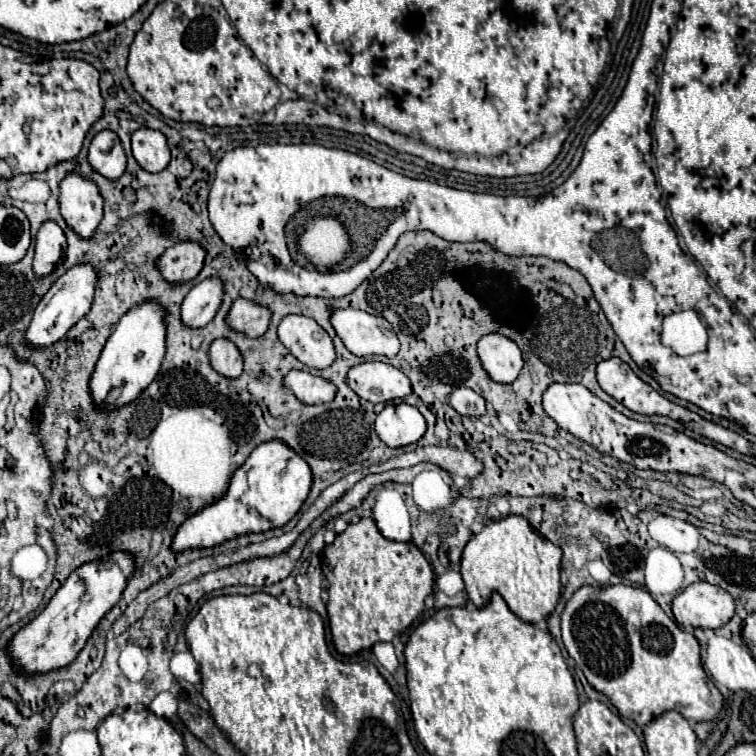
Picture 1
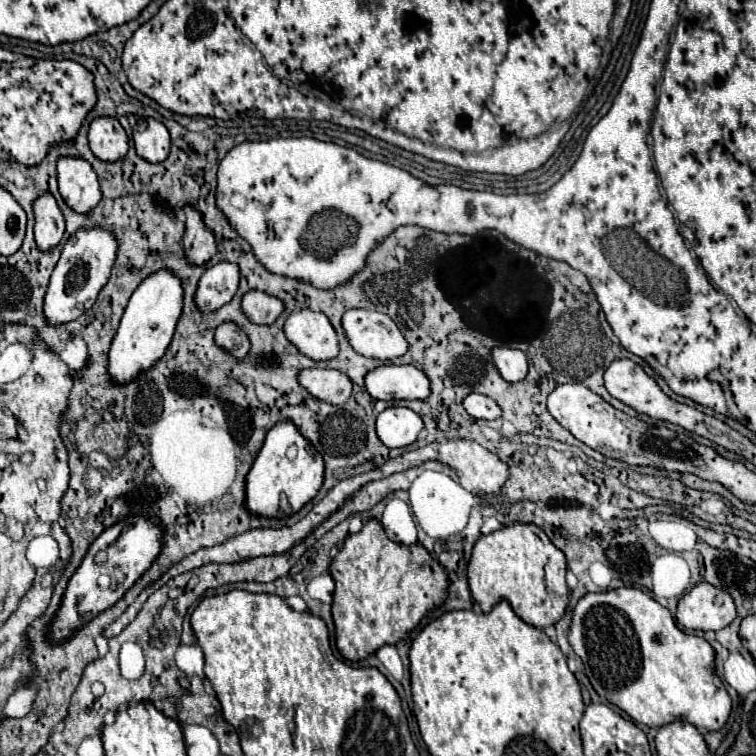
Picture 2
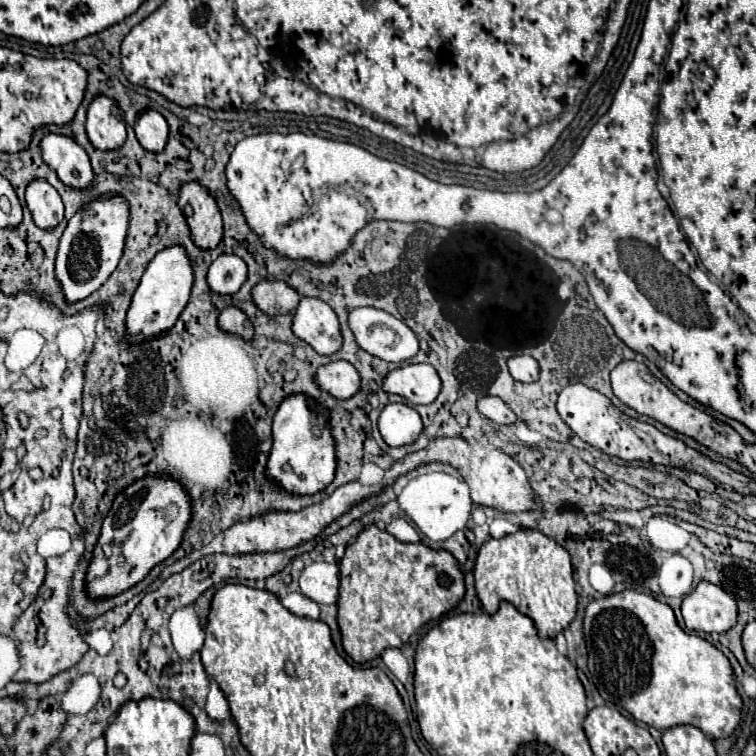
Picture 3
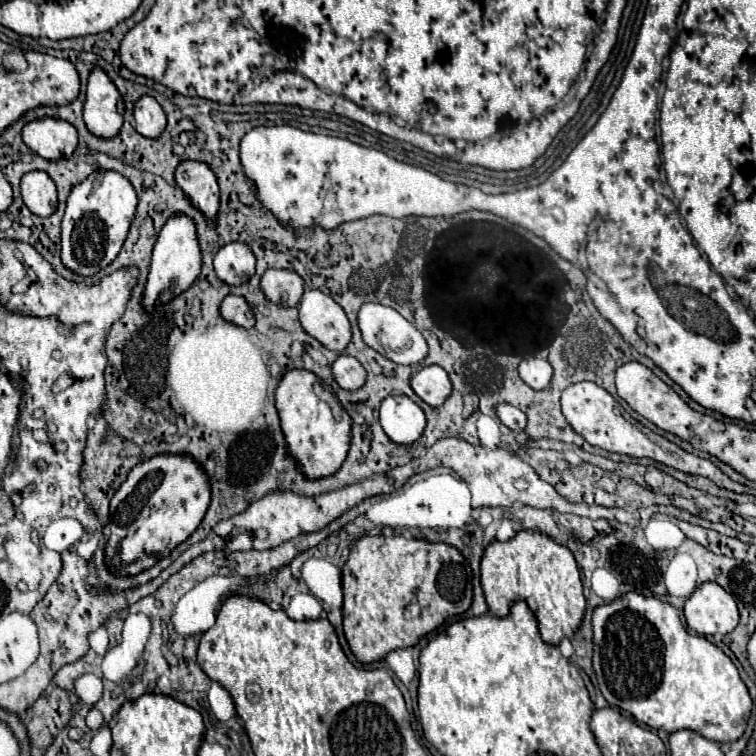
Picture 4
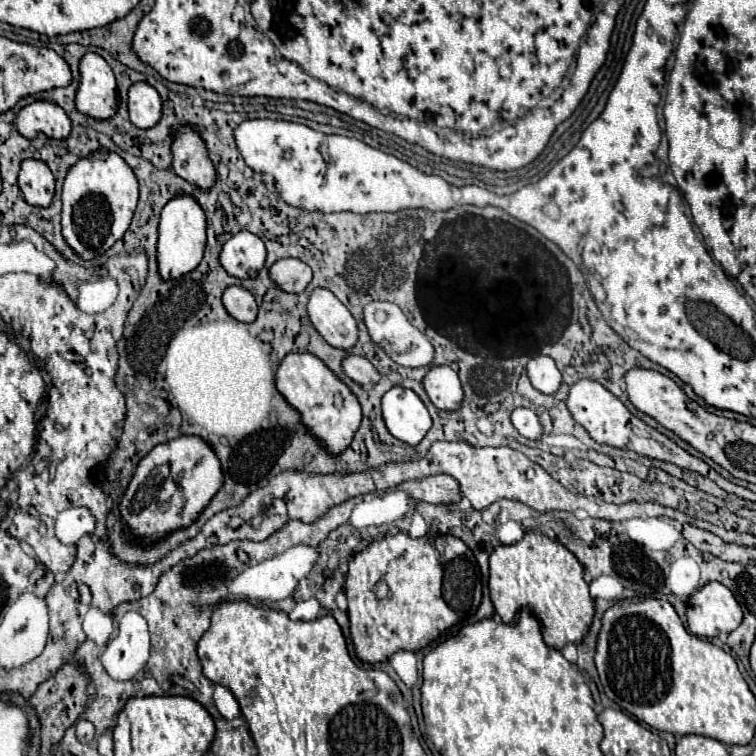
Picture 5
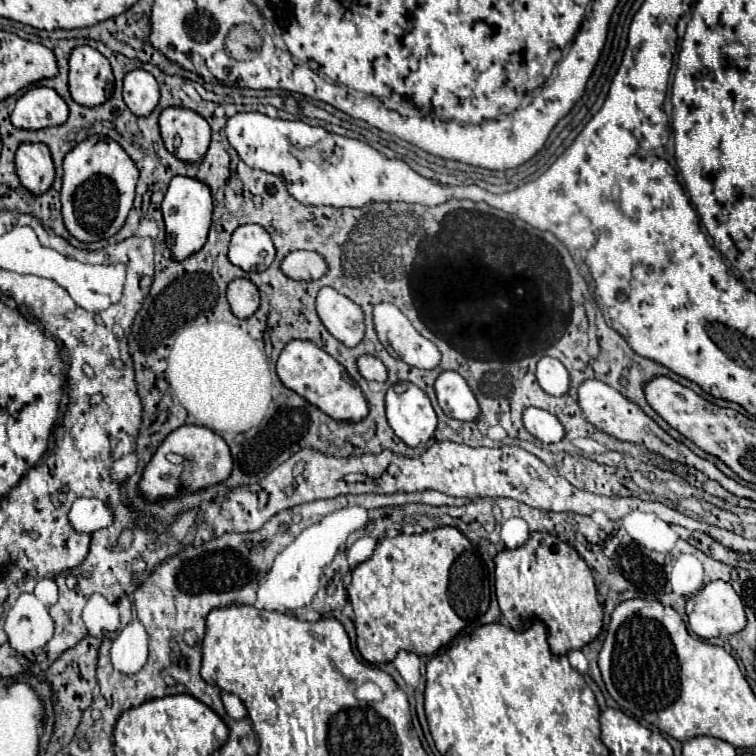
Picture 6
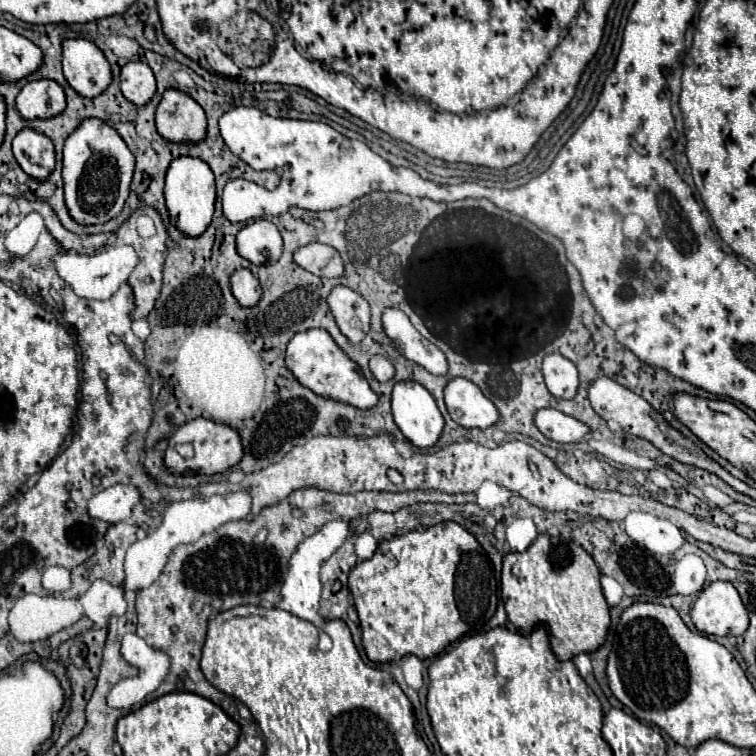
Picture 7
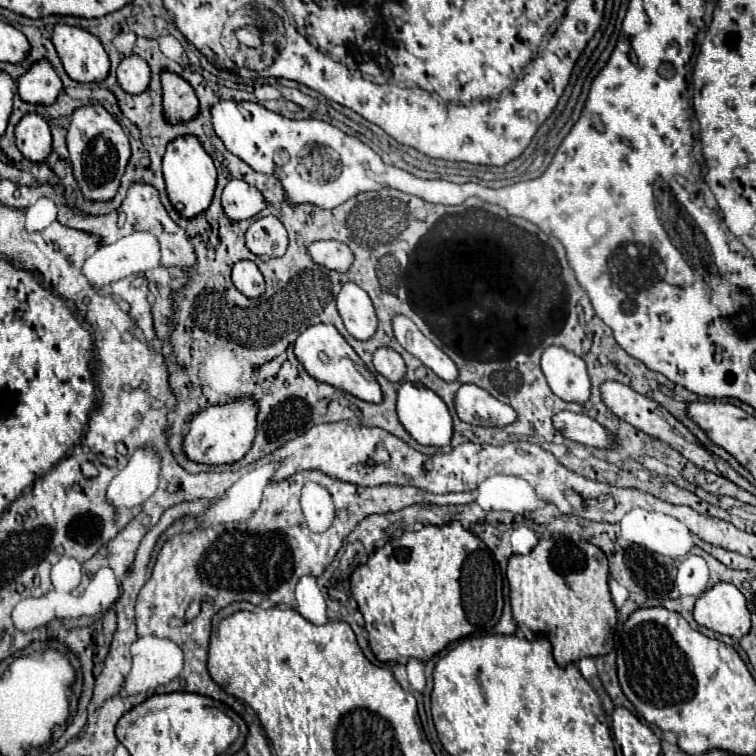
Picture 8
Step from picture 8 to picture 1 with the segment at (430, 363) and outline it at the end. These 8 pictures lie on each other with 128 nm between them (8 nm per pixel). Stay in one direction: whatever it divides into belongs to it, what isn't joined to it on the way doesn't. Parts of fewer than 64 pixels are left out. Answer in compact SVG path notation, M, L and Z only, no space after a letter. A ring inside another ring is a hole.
M336 310L332 312L332 326L344 346L356 356L382 354L392 358L400 348L400 342L388 320L372 316L364 310Z

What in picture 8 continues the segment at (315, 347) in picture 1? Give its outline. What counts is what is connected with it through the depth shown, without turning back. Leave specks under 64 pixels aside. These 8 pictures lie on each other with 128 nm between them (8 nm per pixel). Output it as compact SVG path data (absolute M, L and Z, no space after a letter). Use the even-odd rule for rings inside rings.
M354 282L344 284L336 298L336 306L346 330L356 340L368 340L376 332L378 318L372 300L358 284Z

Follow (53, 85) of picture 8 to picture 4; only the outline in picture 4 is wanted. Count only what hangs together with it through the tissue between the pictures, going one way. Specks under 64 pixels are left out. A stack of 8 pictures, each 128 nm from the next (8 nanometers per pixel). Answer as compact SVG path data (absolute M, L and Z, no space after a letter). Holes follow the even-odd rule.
M36 120L24 126L22 140L38 156L46 160L60 160L60 156L72 156L80 140L72 124L64 120Z

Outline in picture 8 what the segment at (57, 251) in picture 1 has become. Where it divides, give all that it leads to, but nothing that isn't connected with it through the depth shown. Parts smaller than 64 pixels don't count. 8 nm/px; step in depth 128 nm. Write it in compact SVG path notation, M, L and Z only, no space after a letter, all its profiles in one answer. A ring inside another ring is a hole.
M26 114L16 126L16 146L26 160L42 164L52 152L52 136L48 122L38 114Z

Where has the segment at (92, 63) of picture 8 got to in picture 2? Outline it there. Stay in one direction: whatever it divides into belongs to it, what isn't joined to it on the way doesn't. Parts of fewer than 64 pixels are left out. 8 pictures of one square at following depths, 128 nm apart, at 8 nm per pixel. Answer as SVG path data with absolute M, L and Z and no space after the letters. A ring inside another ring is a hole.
M98 118L88 132L90 150L100 160L120 160L128 152L128 136L116 118Z

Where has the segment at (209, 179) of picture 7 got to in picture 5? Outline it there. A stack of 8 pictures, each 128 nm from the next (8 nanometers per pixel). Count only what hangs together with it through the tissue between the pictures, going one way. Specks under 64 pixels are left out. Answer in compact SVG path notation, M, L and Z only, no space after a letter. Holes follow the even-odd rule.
M180 194L178 198L170 200L160 216L160 228L158 228L158 274L162 280L174 280L180 278L192 270L198 268L202 254L206 246L206 216L204 210L198 206L198 202L188 196Z

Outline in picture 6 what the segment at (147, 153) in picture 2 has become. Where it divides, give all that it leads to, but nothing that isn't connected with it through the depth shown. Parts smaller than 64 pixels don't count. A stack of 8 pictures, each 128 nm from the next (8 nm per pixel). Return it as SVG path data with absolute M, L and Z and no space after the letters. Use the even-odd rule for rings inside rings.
M132 70L124 78L124 102L134 116L150 116L158 106L158 82L146 70Z

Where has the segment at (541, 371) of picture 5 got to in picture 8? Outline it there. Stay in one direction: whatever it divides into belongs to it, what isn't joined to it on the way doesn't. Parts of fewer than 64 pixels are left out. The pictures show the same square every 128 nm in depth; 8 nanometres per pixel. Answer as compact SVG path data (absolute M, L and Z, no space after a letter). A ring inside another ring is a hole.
M550 346L542 354L542 372L552 392L564 402L586 402L590 398L590 378L580 356Z

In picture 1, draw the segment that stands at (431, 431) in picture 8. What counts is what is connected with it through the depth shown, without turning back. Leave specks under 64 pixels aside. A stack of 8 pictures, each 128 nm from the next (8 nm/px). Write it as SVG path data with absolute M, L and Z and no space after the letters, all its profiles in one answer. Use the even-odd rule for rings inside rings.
M398 402L386 404L386 408L376 418L376 434L390 448L408 446L418 442L426 432L426 420L418 408Z

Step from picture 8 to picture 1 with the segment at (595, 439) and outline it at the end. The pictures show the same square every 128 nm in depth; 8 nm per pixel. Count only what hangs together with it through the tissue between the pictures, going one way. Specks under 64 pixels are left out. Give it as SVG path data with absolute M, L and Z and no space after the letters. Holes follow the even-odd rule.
M470 388L452 390L448 402L462 416L482 416L486 412L486 400Z

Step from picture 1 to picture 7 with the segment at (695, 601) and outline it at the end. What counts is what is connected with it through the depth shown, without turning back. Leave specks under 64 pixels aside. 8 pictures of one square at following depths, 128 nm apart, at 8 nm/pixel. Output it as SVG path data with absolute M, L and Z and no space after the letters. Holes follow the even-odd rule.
M710 582L692 604L690 618L708 636L740 636L748 628L746 608L730 582Z

